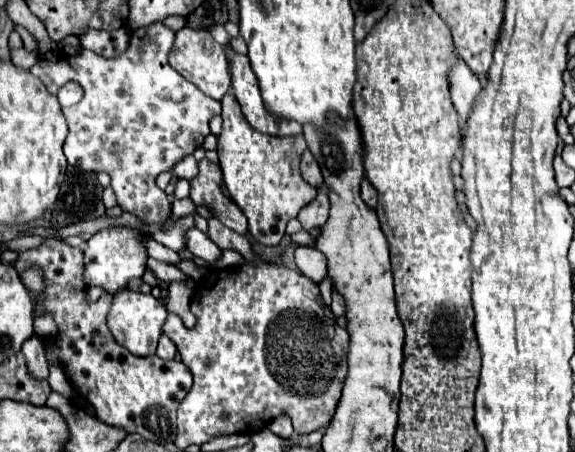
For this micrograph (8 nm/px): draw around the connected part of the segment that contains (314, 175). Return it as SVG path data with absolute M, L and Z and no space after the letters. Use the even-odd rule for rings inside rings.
M305 150L303 156L301 156L301 176L305 178L305 182L309 182L315 188L319 188L323 184L319 164L315 162L315 158L313 158L313 154L309 150Z

